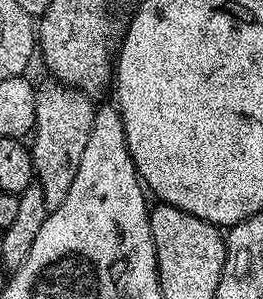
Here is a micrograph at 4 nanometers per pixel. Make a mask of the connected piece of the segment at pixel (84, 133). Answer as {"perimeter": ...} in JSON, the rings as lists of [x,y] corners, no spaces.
{"perimeter":[[[54,79],[46,80],[38,82],[35,91],[35,142],[32,140],[29,148],[41,195],[45,195],[48,210],[53,210],[65,203],[65,195],[69,195],[69,187],[73,187],[73,178],[77,176],[77,167],[81,167],[81,158],[93,131],[96,106],[91,105],[92,98],[79,89],[61,85]]]}

